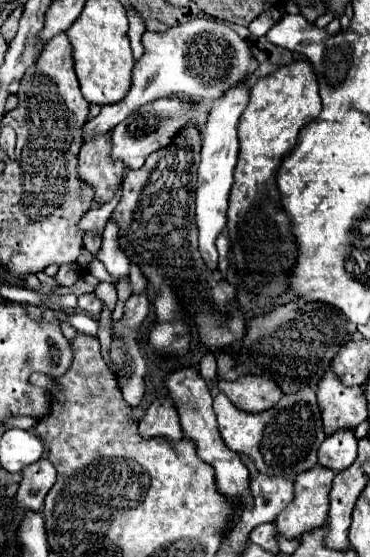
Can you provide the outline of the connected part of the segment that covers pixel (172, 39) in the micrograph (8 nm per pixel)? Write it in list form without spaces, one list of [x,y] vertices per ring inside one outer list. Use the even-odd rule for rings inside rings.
[[[199,18],[161,32],[145,32],[143,46],[145,54],[135,62],[133,68],[131,92],[119,104],[103,106],[97,118],[85,122],[81,128],[83,142],[109,134],[111,128],[135,112],[135,108],[169,94],[189,96],[193,100],[215,100],[215,96],[221,96],[221,92],[235,84],[239,76],[249,78],[249,74],[257,68],[257,62],[249,54],[247,42],[243,42],[231,28]]]

